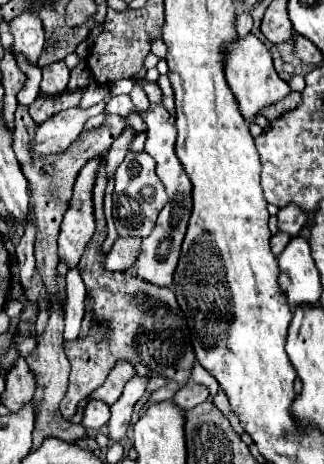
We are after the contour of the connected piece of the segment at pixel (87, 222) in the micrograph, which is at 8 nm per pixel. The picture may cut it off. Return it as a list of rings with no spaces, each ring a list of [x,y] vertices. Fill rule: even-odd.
[[[96,157],[96,159],[90,159],[80,169],[76,183],[74,183],[74,195],[72,195],[70,207],[62,219],[58,251],[60,251],[60,259],[64,259],[68,263],[68,267],[78,265],[78,261],[96,229],[92,189],[94,189],[94,181],[96,181],[100,163],[102,163],[102,157]]]

